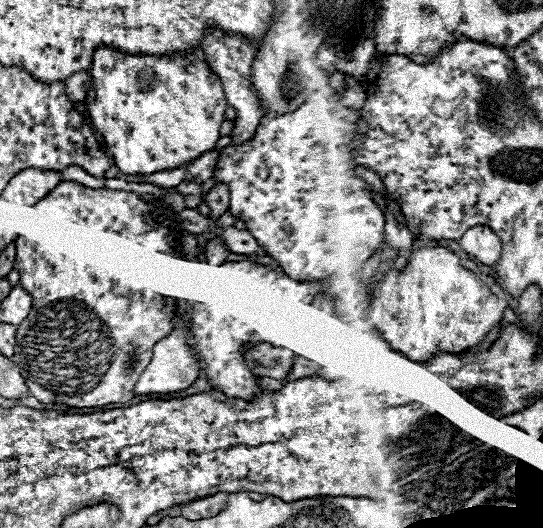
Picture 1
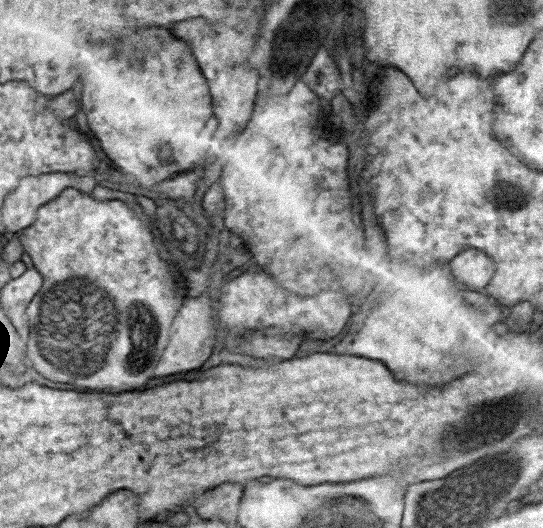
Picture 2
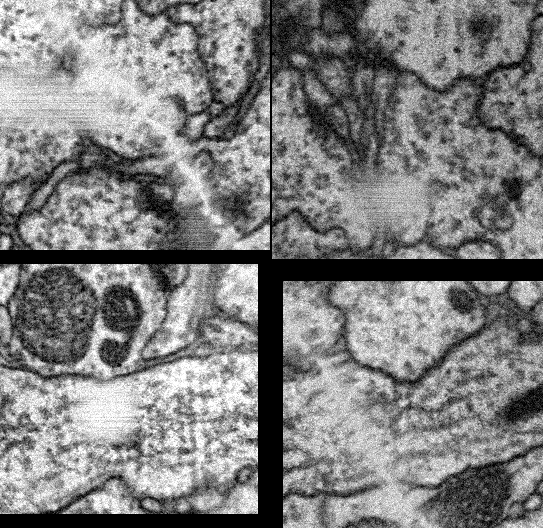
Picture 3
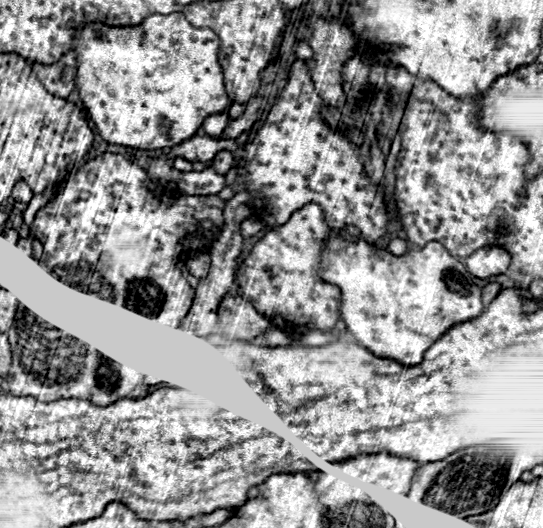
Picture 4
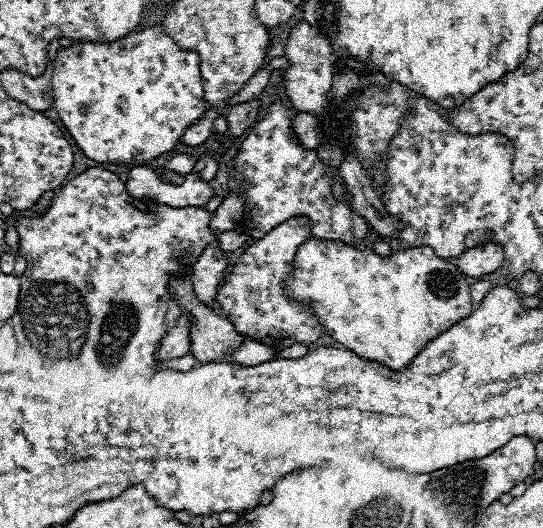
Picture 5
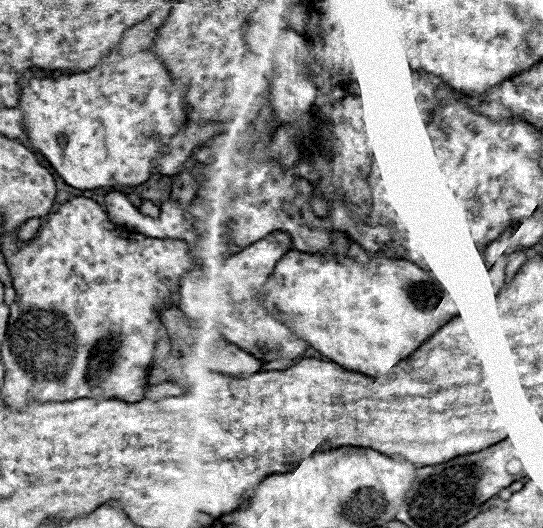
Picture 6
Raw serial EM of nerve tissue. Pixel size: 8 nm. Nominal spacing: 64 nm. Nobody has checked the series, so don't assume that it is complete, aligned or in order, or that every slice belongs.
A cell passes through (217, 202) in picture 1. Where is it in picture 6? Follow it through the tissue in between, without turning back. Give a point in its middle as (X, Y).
(183, 191)

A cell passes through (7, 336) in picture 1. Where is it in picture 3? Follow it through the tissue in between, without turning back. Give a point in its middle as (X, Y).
(4, 327)

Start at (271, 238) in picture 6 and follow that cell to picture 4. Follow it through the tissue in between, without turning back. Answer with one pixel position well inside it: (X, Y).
(282, 278)

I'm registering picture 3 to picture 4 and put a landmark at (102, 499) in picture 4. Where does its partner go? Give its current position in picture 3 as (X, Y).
(106, 472)

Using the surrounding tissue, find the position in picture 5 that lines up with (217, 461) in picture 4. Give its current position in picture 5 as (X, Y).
(228, 458)

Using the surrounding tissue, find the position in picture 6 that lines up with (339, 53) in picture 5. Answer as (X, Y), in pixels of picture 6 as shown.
(324, 65)

